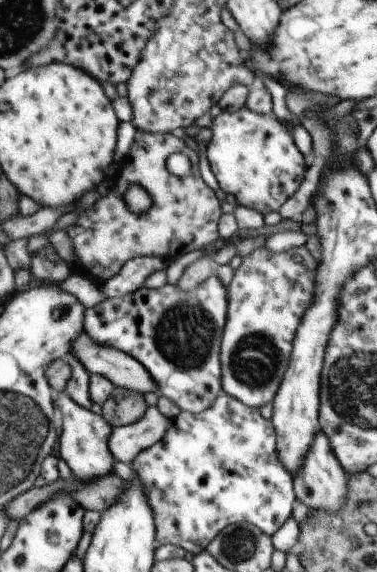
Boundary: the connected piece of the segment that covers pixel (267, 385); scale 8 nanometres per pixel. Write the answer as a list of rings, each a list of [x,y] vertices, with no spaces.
[[[305,245],[291,247],[280,253],[271,252],[266,247],[257,248],[242,258],[241,265],[235,269],[227,290],[227,320],[222,332],[219,353],[222,393],[239,399],[251,408],[261,408],[267,403],[273,403],[284,372],[288,369],[296,330],[304,312],[313,304],[315,298],[318,264]]]

